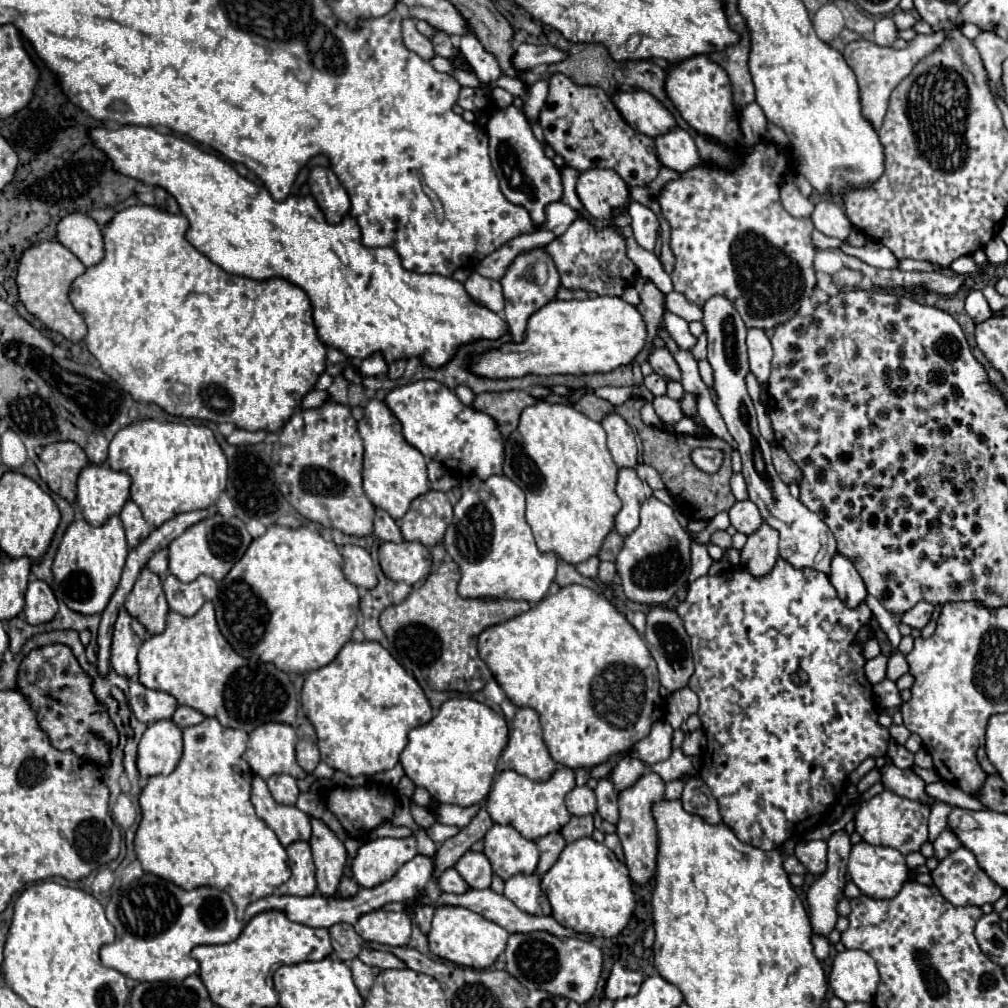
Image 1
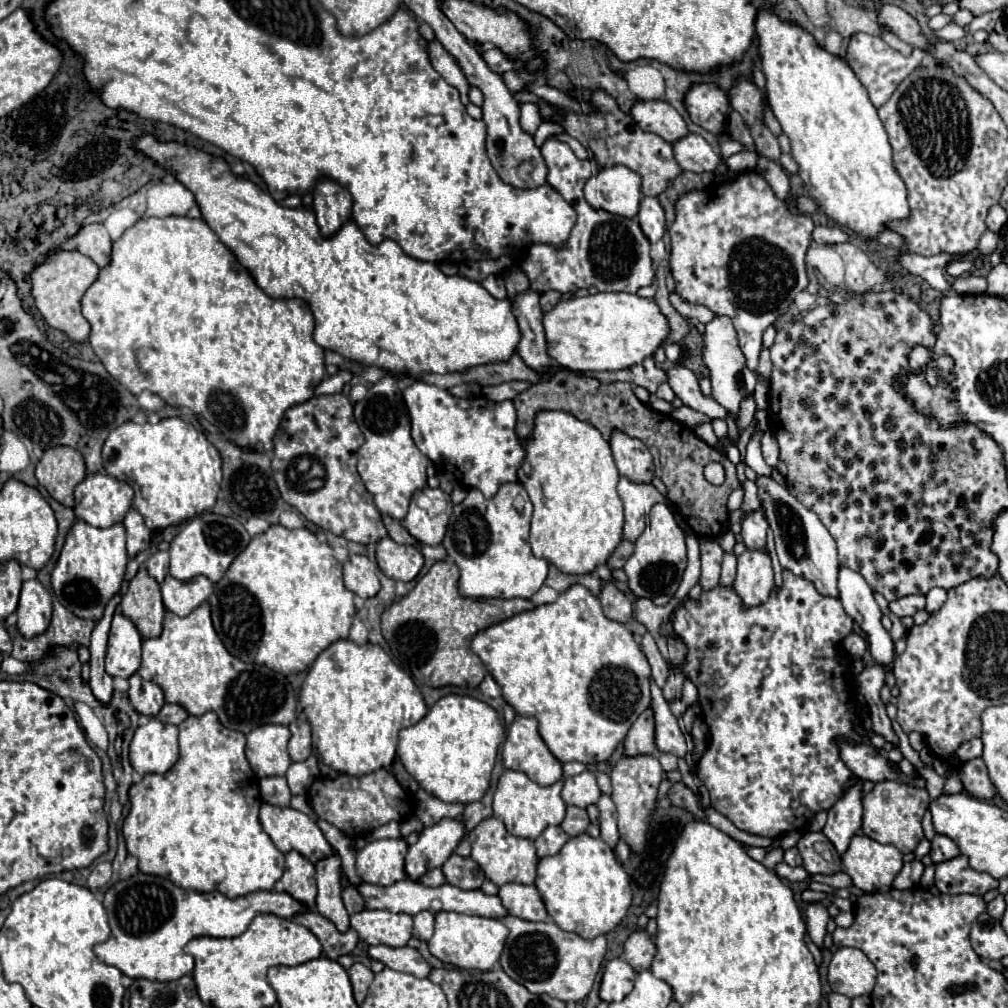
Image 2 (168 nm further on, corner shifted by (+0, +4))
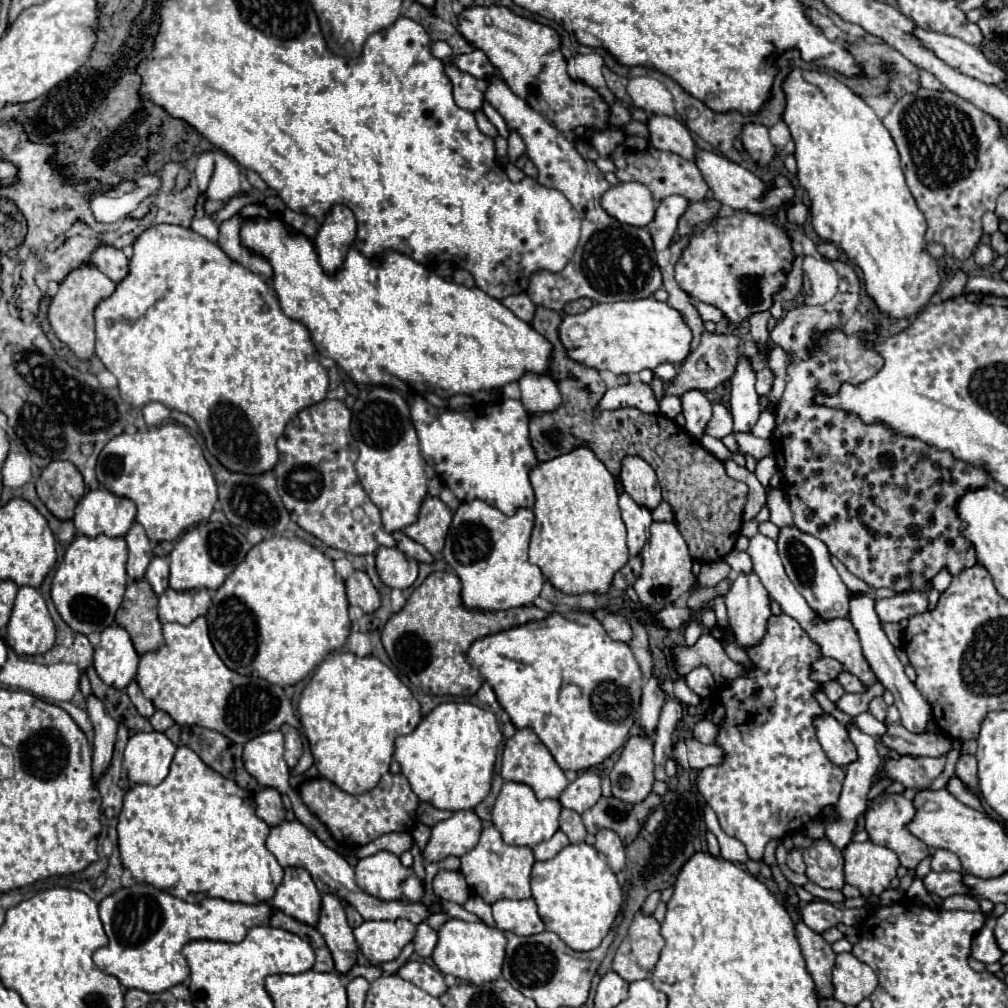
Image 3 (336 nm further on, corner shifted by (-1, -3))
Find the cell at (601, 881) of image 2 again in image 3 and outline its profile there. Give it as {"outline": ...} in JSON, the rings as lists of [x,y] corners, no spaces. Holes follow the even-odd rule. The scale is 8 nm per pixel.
{"outline":[[[578,843],[568,845],[554,859],[534,863],[532,899],[548,931],[556,933],[574,951],[590,951],[610,931],[622,903],[622,889],[604,855],[586,843]]]}

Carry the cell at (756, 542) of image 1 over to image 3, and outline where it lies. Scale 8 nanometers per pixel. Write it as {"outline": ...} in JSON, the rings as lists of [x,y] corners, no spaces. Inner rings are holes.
{"outline":[[[740,573],[728,595],[724,597],[726,601],[726,609],[728,609],[728,623],[730,623],[730,629],[734,633],[734,641],[740,649],[752,649],[754,645],[758,645],[762,641],[762,637],[766,635],[766,623],[770,619],[770,597],[764,589],[764,585],[760,583],[760,579],[756,577],[756,573]]]}

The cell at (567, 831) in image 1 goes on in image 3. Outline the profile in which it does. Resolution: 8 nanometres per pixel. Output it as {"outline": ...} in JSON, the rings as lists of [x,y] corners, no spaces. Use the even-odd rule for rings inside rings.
{"outline":[[[562,809],[560,813],[560,829],[568,835],[570,843],[582,843],[586,837],[586,827],[580,819],[578,813],[574,813],[572,809]]]}

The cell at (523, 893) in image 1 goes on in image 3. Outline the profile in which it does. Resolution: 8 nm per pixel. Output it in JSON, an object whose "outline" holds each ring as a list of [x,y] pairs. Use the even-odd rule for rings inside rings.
{"outline":[[[500,899],[492,905],[492,913],[500,931],[512,931],[514,935],[536,935],[544,931],[532,899]]]}

